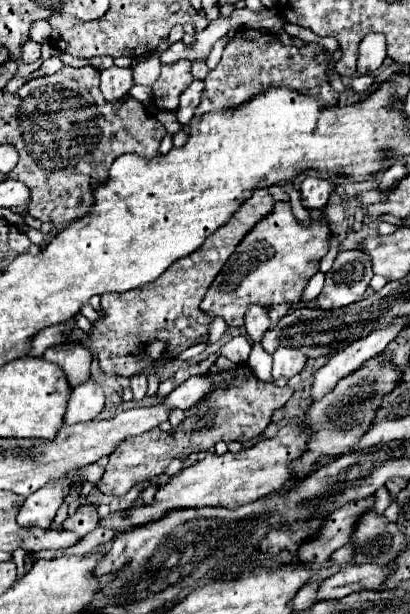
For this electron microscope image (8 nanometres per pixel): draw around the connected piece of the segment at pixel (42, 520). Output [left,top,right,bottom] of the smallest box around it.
[17,480,69,528]

